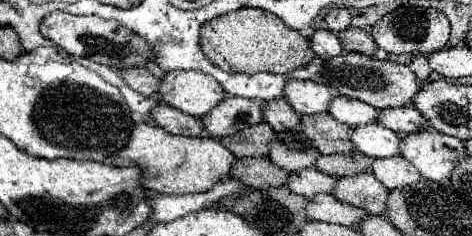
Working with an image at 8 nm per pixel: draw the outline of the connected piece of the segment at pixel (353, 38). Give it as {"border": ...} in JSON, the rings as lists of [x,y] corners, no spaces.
{"border":[[[348,28],[344,32],[338,34],[338,40],[340,44],[344,46],[346,52],[358,52],[358,54],[366,54],[366,56],[374,56],[378,46],[374,42],[374,38],[370,36],[368,30],[362,30],[362,28]]]}

